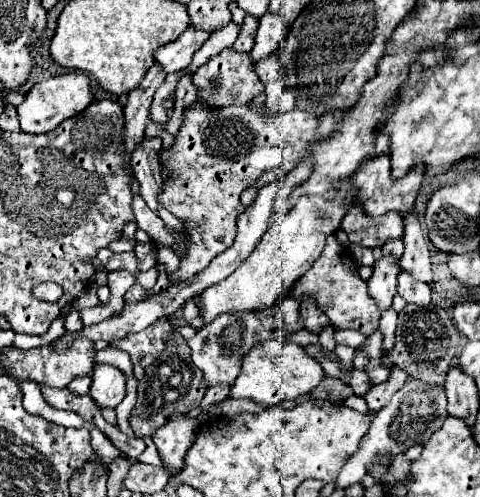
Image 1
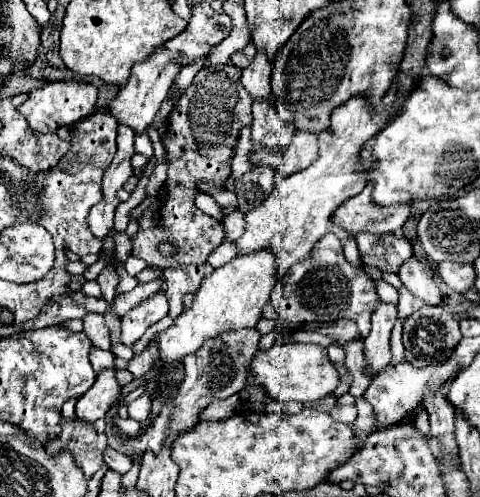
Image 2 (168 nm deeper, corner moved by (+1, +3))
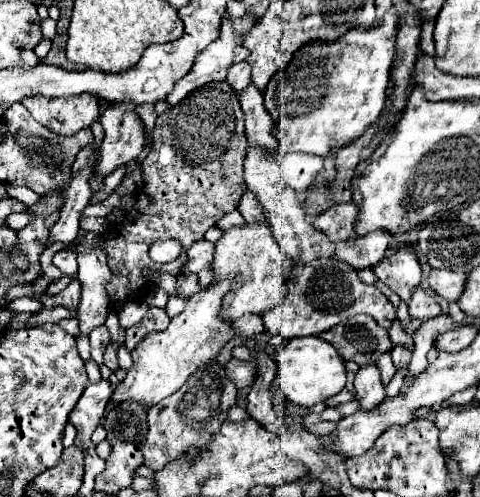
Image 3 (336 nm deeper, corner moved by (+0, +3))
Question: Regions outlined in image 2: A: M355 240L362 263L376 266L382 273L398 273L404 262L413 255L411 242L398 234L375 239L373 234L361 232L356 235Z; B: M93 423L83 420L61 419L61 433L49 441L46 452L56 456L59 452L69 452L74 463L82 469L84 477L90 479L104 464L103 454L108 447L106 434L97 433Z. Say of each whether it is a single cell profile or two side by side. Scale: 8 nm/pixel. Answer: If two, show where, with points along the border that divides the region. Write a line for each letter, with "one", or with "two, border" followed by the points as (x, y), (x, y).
A: one
B: one

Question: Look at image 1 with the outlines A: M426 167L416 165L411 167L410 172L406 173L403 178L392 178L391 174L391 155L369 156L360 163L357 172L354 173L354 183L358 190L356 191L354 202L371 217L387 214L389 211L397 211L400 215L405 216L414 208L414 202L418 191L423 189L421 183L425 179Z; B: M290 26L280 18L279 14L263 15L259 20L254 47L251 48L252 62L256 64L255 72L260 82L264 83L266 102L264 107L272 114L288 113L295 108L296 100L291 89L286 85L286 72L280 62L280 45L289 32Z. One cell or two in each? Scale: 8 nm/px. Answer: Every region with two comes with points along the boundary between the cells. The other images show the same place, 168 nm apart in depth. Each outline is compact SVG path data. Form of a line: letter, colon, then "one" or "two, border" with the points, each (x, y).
A: one
B: two, border (279, 46), (267, 57), (256, 64)

